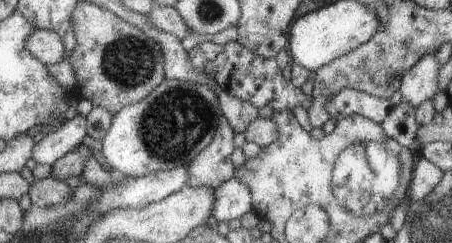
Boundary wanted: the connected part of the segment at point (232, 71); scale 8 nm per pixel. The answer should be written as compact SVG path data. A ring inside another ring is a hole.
M236 40L225 45L213 42L199 43L188 52L188 57L198 71L205 71L205 62L212 63L217 69L213 78L216 88L225 89L228 95L237 97L240 101L250 102L259 110L266 105L274 111L283 109L292 111L299 106L307 110L314 101L311 94L307 95L300 87L294 87L291 80L287 81L282 77L282 69L278 67L277 57L262 59L262 56L254 55L254 52Z

